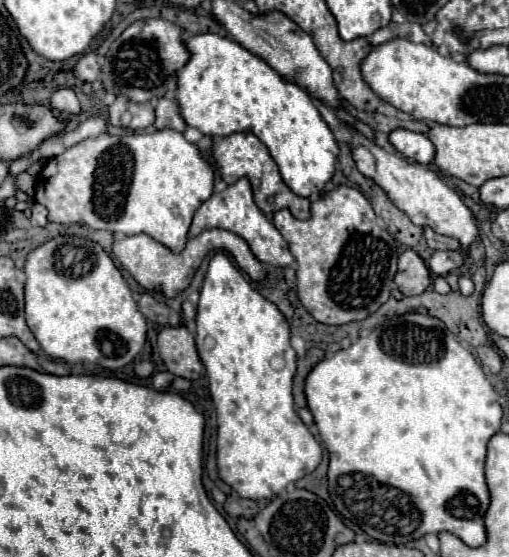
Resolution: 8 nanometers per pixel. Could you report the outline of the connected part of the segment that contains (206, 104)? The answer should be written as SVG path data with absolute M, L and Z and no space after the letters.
M212 33L196 35L186 41L192 53L190 63L178 71L178 105L188 127L198 129L204 135L226 137L232 133L254 133L270 151L272 159L280 167L280 175L286 185L300 197L312 197L314 193L324 193L326 183L336 171L338 143L328 123L322 119L320 111L312 103L306 91L298 85L284 81L262 57L250 53L236 41L228 37L218 37Z

